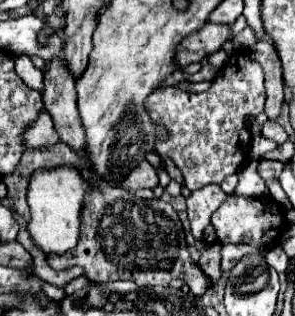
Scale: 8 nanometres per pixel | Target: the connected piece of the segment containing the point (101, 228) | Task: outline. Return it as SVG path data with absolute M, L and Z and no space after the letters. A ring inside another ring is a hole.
M101 184L85 202L77 248L65 252L65 256L49 256L47 264L53 270L81 266L85 276L93 282L131 280L137 286L165 286L173 278L183 278L193 296L203 296L211 288L211 280L205 272L191 262L183 226L173 206L157 198L137 198L131 190L121 186L113 188L111 184Z

